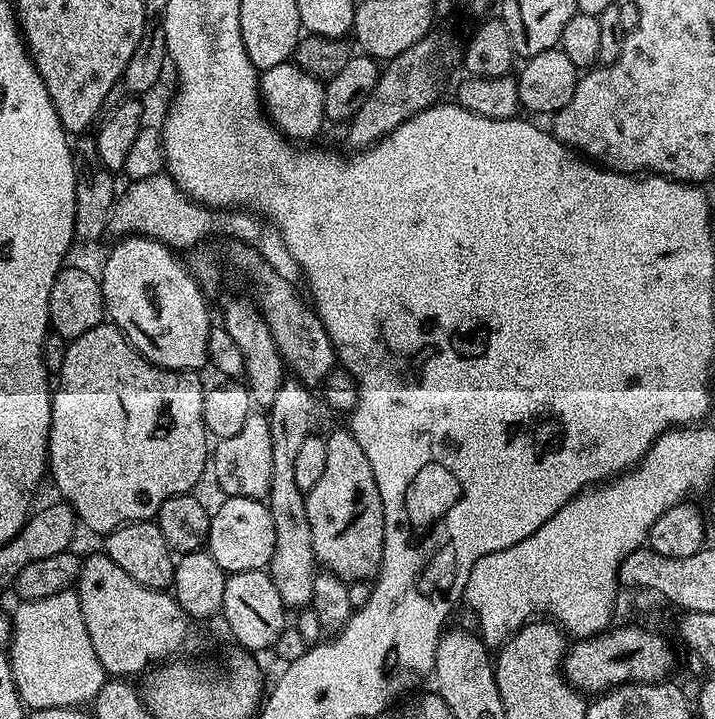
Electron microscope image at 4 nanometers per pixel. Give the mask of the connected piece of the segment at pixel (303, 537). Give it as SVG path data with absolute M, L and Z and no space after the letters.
M286 382L278 390L274 402L266 408L270 442L274 449L274 470L270 474L270 490L266 497L270 518L274 518L274 554L266 571L288 610L304 610L311 605L314 578L318 571L314 542L310 538L310 518L306 518L306 493L298 490L298 482L294 482L294 462L298 459L298 450L314 432L312 415L316 412L316 400L312 396L315 396L313 389L306 385Z

